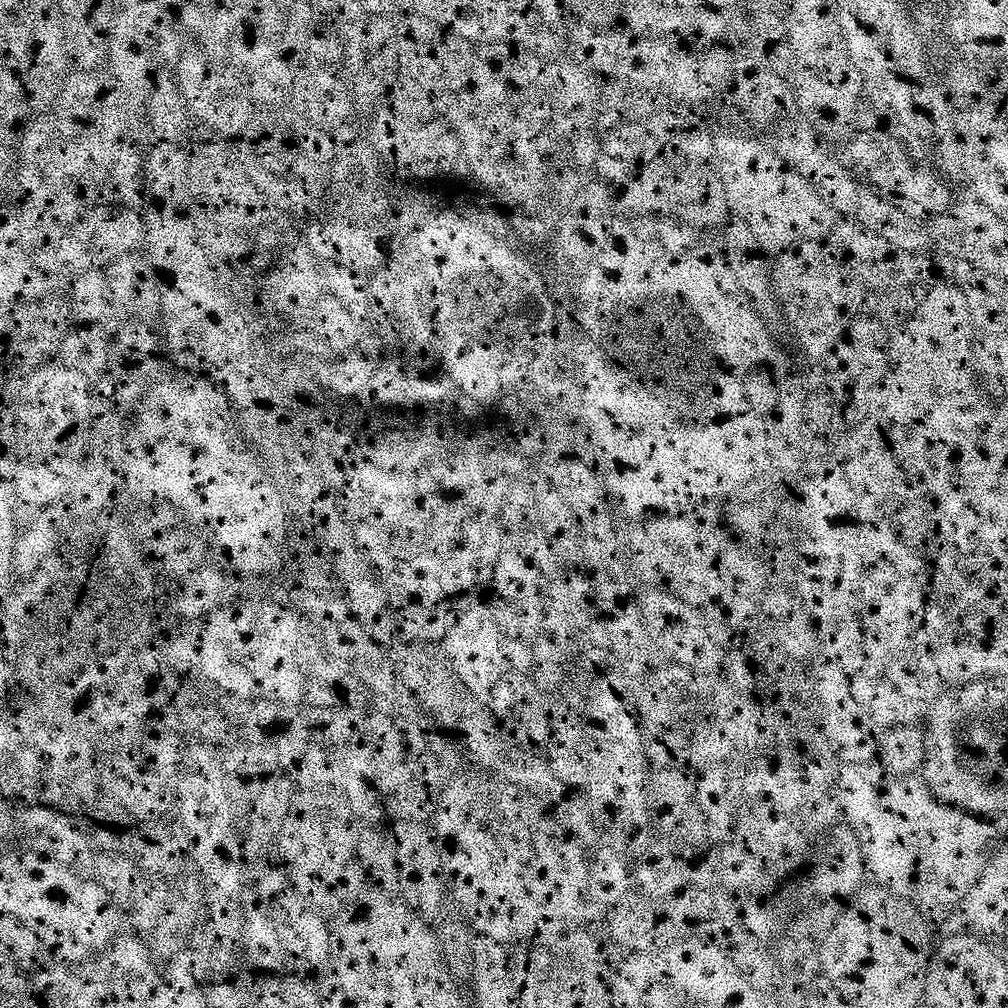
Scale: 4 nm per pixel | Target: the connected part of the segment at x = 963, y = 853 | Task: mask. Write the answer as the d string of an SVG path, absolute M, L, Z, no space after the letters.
M852 762L840 769L842 812L855 828L864 855L864 871L877 885L889 888L919 908L929 919L939 922L969 893L988 857L1001 839L995 819L977 814L940 799L919 775L898 776L880 762Z

